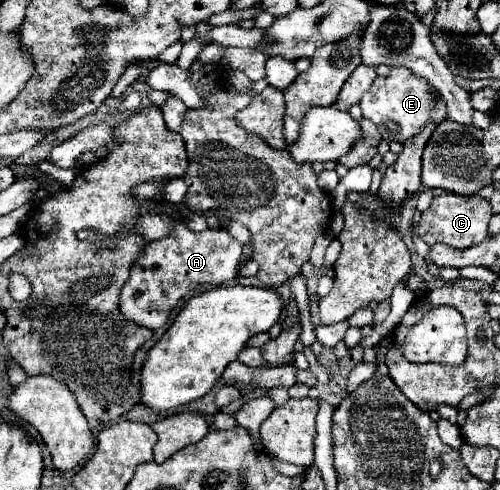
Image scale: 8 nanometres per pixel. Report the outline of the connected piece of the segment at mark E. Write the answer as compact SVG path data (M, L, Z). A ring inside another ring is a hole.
M393 67L393 73L389 73L387 77L377 77L359 105L363 109L363 117L371 119L377 125L385 141L405 143L407 139L421 133L427 123L439 125L447 119L445 101L435 91L435 87L425 81L425 77L417 77L405 67Z

